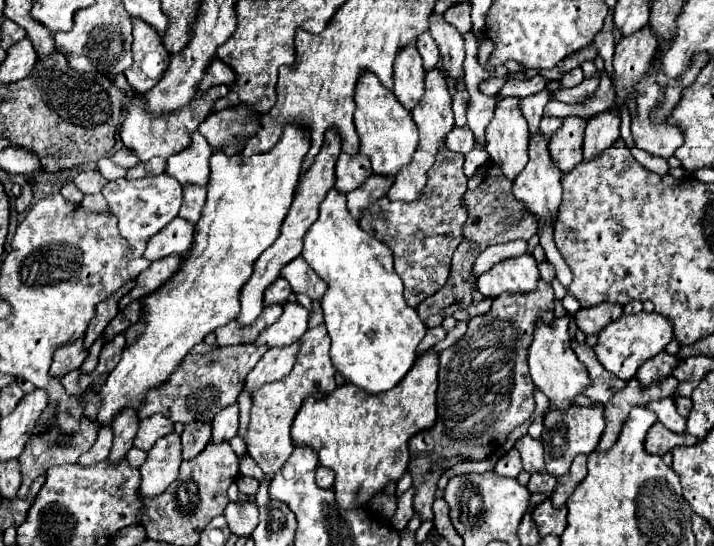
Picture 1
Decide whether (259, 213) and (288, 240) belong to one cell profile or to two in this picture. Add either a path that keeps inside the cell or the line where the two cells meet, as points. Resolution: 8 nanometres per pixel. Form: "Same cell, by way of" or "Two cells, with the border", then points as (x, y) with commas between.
Two cells, with the border (240, 304), (241, 288), (251, 277), (257, 258), (279, 237), (281, 226), (295, 197), (300, 177)

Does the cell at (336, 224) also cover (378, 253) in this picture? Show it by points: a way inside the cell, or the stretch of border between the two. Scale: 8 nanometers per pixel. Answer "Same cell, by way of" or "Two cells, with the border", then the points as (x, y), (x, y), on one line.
Same cell, by way of (377, 249)

